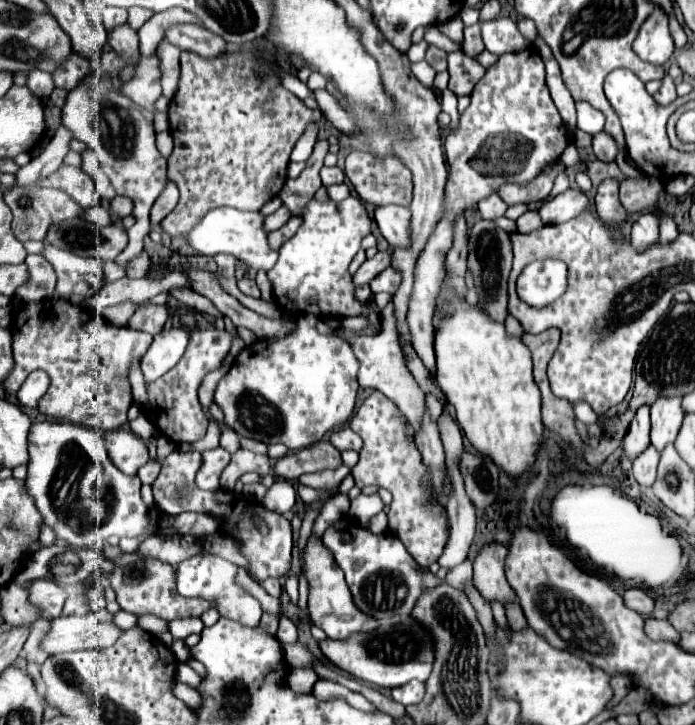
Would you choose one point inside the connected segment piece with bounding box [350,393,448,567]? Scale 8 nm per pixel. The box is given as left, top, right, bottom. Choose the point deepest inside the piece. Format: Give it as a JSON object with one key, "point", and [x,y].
{"point":[389,458]}

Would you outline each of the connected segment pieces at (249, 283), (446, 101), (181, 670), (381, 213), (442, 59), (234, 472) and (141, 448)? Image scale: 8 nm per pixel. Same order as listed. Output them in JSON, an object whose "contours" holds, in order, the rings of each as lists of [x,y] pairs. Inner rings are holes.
{"contours":[[[[242,277],[240,281],[238,281],[238,289],[244,293],[244,295],[248,295],[248,297],[260,297],[260,289],[258,289],[258,285],[256,285],[256,281],[254,279],[250,279],[250,277]]],[[[449,89],[441,92],[441,108],[442,111],[449,113],[451,117],[450,128],[454,130],[458,125],[460,115],[457,109],[457,96]]],[[[180,663],[178,665],[178,677],[176,677],[180,683],[186,683],[186,685],[190,685],[192,689],[198,689],[198,683],[202,681],[198,675],[196,675],[196,671],[192,669],[192,667],[188,667],[188,665],[184,665],[184,663]]],[[[398,205],[376,207],[376,223],[380,233],[392,247],[406,247],[410,243],[410,209]]],[[[430,45],[426,51],[426,61],[436,69],[436,71],[444,71],[446,69],[446,51]]],[[[240,447],[240,449],[232,455],[232,461],[228,463],[228,467],[224,469],[224,473],[222,473],[222,477],[220,477],[220,487],[232,491],[236,479],[242,477],[242,475],[248,473],[248,471],[260,473],[260,477],[268,475],[268,473],[270,473],[270,459],[268,459],[266,455],[256,455],[256,453],[246,451],[246,449]]],[[[116,429],[106,433],[104,441],[110,459],[126,475],[136,475],[140,465],[144,465],[150,459],[146,443],[126,429]]]]}

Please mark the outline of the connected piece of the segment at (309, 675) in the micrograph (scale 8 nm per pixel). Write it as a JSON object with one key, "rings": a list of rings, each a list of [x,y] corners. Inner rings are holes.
{"rings":[[[290,667],[286,673],[286,683],[288,687],[304,687],[304,693],[312,691],[312,685],[316,683],[318,675],[312,669],[296,669]]]}

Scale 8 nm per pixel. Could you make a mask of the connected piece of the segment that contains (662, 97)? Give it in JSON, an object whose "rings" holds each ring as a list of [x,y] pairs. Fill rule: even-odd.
{"rings":[[[666,75],[666,77],[662,79],[660,91],[656,91],[652,97],[654,97],[654,101],[660,103],[660,105],[670,105],[670,103],[678,97],[678,95],[676,95],[676,85],[674,85],[674,81],[672,81],[670,75]]]}

